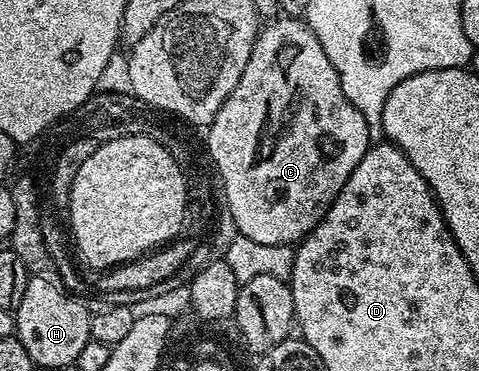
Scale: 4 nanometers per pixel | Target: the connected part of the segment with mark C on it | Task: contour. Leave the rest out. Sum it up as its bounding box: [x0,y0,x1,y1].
[206,16,370,247]

